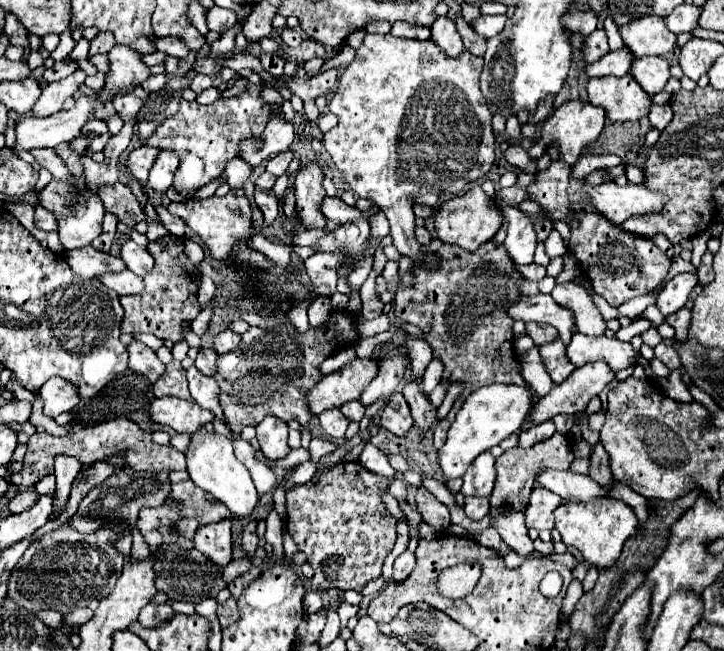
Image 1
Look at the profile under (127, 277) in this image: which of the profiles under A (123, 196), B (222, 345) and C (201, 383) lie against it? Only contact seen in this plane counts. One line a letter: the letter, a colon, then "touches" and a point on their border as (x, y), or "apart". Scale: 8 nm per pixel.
A: apart
B: apart
C: apart

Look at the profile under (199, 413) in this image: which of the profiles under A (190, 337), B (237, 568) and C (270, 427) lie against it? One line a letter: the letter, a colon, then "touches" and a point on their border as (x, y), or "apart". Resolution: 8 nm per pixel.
A: apart
B: apart
C: apart

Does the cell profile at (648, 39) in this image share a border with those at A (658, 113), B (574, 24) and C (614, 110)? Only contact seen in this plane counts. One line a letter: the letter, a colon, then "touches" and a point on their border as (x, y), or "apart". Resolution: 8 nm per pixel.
A: apart
B: apart
C: apart

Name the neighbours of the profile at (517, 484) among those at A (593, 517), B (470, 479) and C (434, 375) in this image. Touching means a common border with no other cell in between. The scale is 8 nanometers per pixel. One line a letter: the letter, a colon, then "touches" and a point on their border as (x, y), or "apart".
A: apart
B: touches (494, 478)
C: apart

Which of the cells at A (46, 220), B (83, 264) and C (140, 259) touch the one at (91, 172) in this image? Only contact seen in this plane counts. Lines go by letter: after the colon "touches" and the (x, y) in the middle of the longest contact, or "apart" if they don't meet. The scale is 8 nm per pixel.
A: apart
B: apart
C: apart

